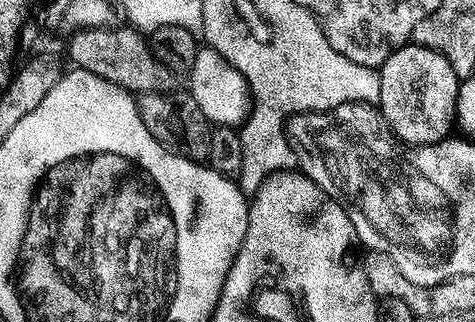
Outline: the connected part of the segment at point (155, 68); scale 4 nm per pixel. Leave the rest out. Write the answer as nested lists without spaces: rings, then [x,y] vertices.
[[[85,26],[67,42],[67,54],[74,60],[76,67],[90,72],[115,86],[124,88],[130,94],[160,92],[169,94],[179,83],[178,77],[163,62],[155,58],[149,49],[149,41],[138,29],[132,26]]]

